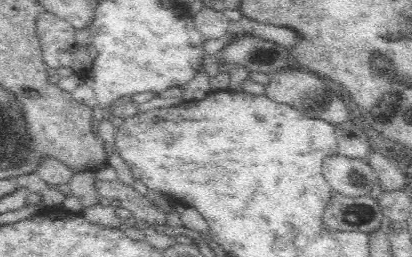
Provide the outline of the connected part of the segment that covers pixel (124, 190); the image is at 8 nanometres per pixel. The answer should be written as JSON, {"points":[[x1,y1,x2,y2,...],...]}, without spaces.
{"points":[[95,177,95,188,100,198,105,202,119,200,121,207,127,209,137,223,141,222,156,227,164,226,166,223,167,216,163,211,159,211,157,207,153,206,153,203,148,201,146,196,143,197,134,191,133,187,120,180,103,181]]}

